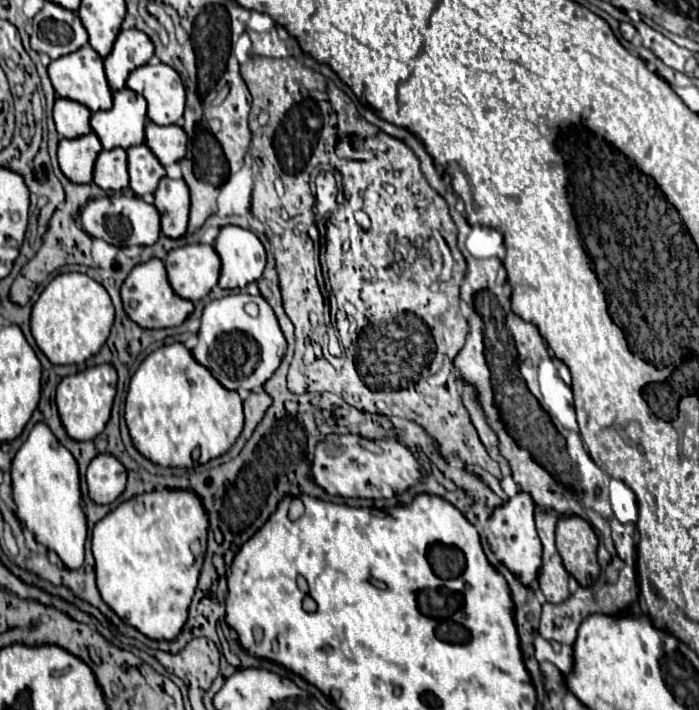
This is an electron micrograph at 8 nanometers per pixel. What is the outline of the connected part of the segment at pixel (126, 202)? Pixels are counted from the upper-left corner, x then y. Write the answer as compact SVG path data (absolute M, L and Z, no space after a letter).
M114 195L110 197L98 197L84 205L80 211L80 225L90 237L104 239L106 243L114 247L130 247L130 245L154 245L160 237L160 213L154 205L132 199L126 195Z

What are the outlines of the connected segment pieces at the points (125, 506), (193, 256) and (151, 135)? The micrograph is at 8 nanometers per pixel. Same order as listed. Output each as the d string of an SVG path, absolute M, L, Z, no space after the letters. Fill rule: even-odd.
M152 491L120 503L112 513L100 519L92 531L92 553L96 561L94 571L104 603L148 639L176 639L188 619L188 607L202 569L206 529L206 511L192 491Z
M184 245L168 253L166 271L176 295L188 301L198 301L218 283L220 257L212 245Z
M148 121L144 143L156 155L156 159L164 167L168 167L172 163L178 163L186 155L188 137L186 137L184 129L178 127L178 125L162 127L162 125L156 125L156 123Z

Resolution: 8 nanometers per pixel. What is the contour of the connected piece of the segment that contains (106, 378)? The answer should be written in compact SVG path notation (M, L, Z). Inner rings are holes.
M104 363L92 369L84 369L76 375L68 375L60 381L58 391L56 391L56 407L58 407L58 415L66 433L74 441L90 441L104 431L110 419L112 401L116 395L116 379L118 379L116 369Z

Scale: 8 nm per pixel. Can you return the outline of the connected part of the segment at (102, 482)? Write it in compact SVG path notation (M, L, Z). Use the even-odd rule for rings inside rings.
M98 455L88 465L86 483L94 503L112 503L126 487L126 469L114 455Z

